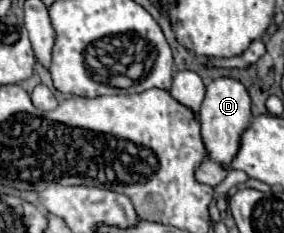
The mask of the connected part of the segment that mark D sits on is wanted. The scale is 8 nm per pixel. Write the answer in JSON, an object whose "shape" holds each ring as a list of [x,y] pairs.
{"shape":[[[218,77],[214,79],[208,89],[204,103],[200,107],[200,123],[202,123],[202,139],[208,149],[208,157],[212,161],[218,161],[222,165],[230,165],[232,157],[238,151],[240,145],[240,135],[252,121],[250,113],[250,95],[246,87],[232,77]]]}

